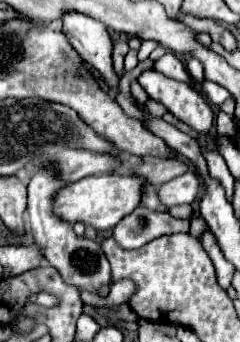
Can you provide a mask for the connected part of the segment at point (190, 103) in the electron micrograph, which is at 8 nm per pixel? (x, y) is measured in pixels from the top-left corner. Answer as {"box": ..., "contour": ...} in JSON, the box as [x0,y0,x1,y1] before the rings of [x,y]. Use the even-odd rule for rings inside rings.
{"box":[138,70,214,134],"contour":[[[146,70],[140,74],[138,84],[146,90],[146,94],[164,104],[168,112],[172,112],[178,120],[186,122],[200,134],[208,134],[214,122],[214,112],[206,98],[196,92],[192,86],[168,78],[156,70]]]}

